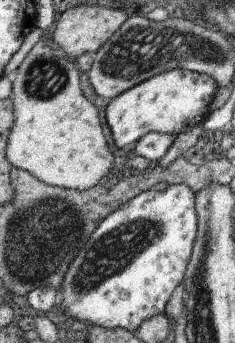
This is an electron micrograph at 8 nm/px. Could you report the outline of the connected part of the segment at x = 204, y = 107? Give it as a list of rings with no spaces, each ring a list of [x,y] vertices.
[[[174,68],[136,84],[109,101],[106,107],[106,121],[116,147],[127,149],[148,133],[177,135],[203,124],[209,115],[216,89],[219,89],[218,84],[211,75],[184,68]]]

